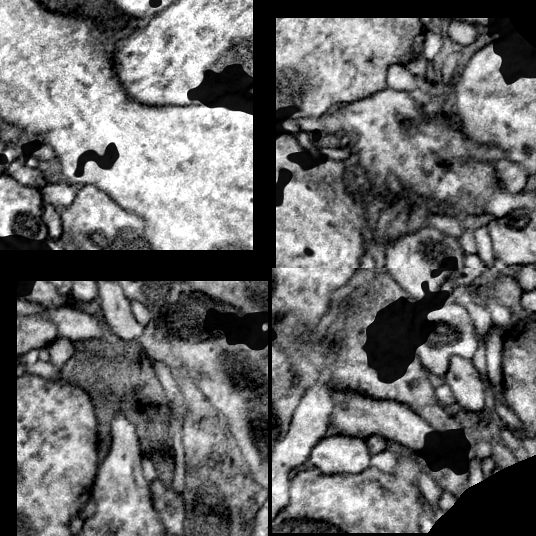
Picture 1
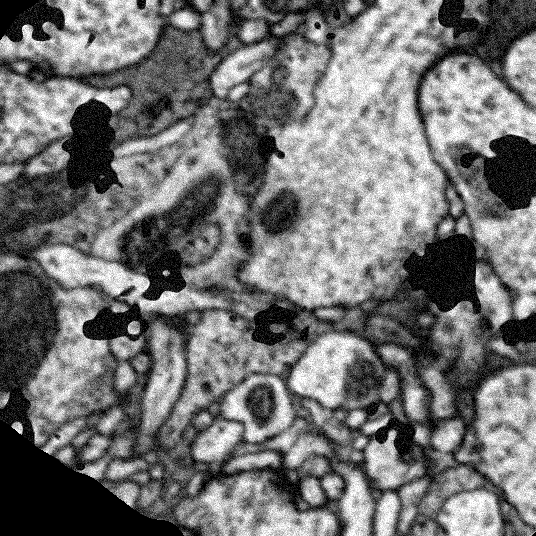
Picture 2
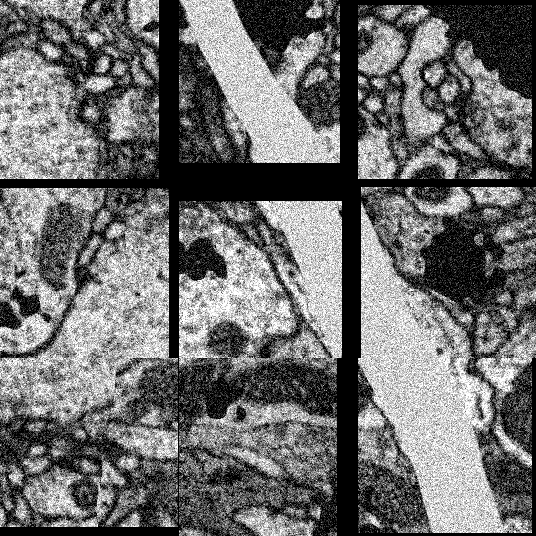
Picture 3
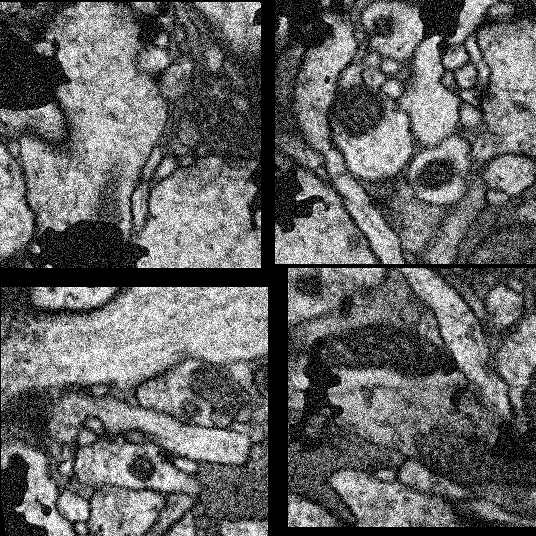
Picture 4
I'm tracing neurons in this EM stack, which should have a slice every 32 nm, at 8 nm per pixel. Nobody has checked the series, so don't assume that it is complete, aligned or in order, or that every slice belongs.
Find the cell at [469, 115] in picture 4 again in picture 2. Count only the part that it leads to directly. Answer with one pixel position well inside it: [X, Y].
[259, 460]

